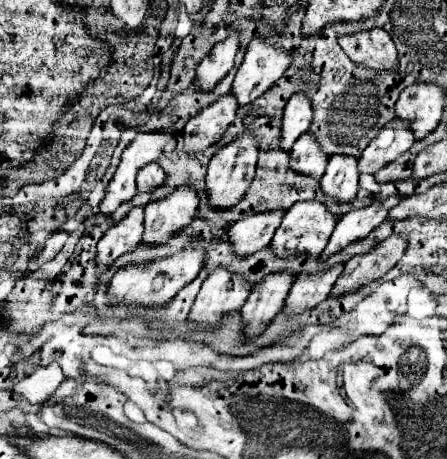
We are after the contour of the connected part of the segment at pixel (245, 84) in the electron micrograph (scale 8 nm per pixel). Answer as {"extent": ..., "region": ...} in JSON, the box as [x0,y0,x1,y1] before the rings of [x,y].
{"extent":[233,38,291,106],"region":[[[255,38],[243,58],[243,64],[237,70],[237,76],[233,80],[233,96],[237,100],[237,106],[247,106],[251,104],[255,98],[259,98],[261,94],[265,94],[277,80],[281,74],[285,74],[285,70],[291,64],[291,56],[285,50],[279,50],[271,44],[265,44],[261,38]]]}

